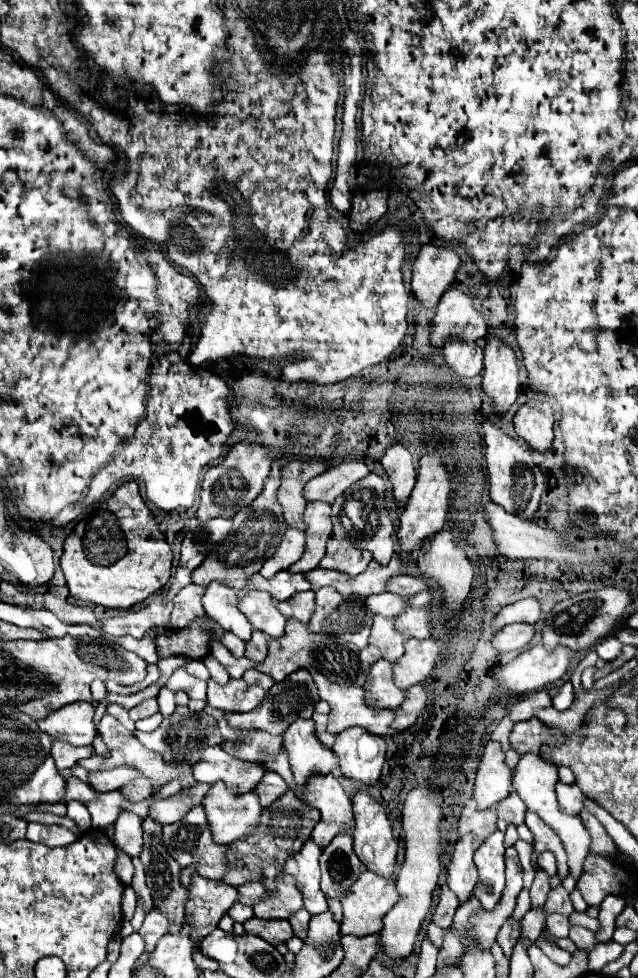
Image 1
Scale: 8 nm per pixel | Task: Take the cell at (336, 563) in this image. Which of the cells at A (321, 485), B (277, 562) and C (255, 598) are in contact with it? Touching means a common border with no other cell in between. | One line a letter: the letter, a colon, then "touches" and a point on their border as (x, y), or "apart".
A: apart
B: apart
C: apart

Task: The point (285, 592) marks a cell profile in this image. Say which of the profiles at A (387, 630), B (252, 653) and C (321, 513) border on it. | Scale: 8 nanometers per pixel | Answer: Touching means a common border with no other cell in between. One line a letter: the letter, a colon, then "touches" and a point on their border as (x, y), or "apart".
A: apart
B: apart
C: touches (296, 572)

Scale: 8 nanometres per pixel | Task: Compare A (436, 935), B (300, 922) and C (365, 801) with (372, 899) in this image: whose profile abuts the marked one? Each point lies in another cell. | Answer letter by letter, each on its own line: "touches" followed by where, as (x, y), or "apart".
A: apart
B: apart
C: touches (378, 872)

